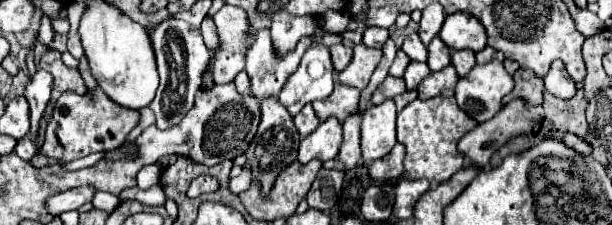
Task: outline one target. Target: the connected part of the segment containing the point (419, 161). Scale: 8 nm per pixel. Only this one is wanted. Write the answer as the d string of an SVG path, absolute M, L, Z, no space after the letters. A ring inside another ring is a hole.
M434 96L430 100L414 100L406 104L396 118L396 138L400 144L406 146L406 156L404 156L406 176L412 180L426 178L436 184L446 182L454 172L464 168L466 160L462 158L462 154L458 154L456 144L458 138L462 138L474 126L478 124L470 120L468 114L462 114L462 110L458 110L454 98Z

